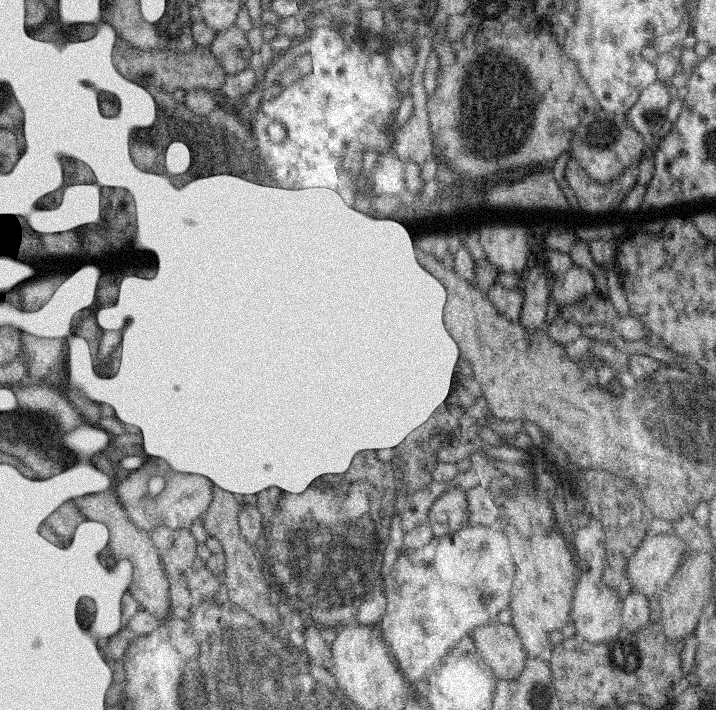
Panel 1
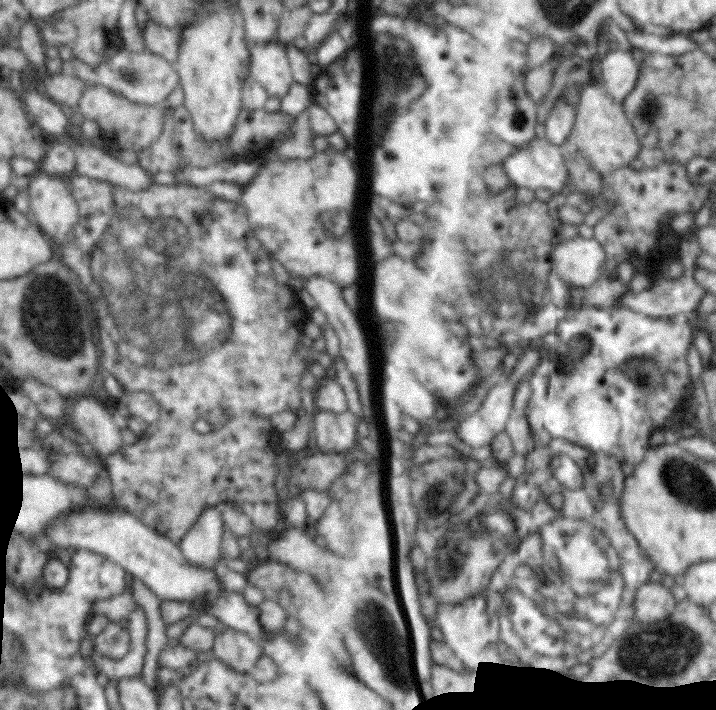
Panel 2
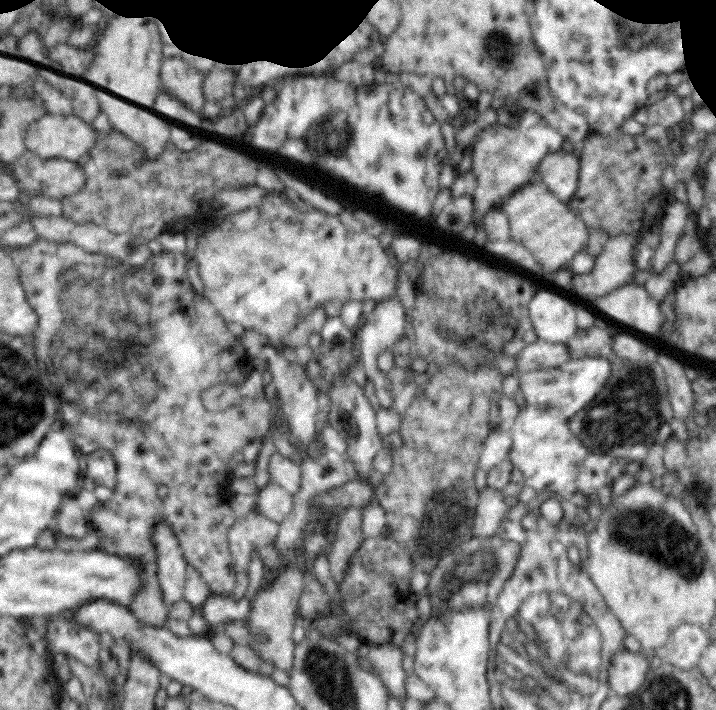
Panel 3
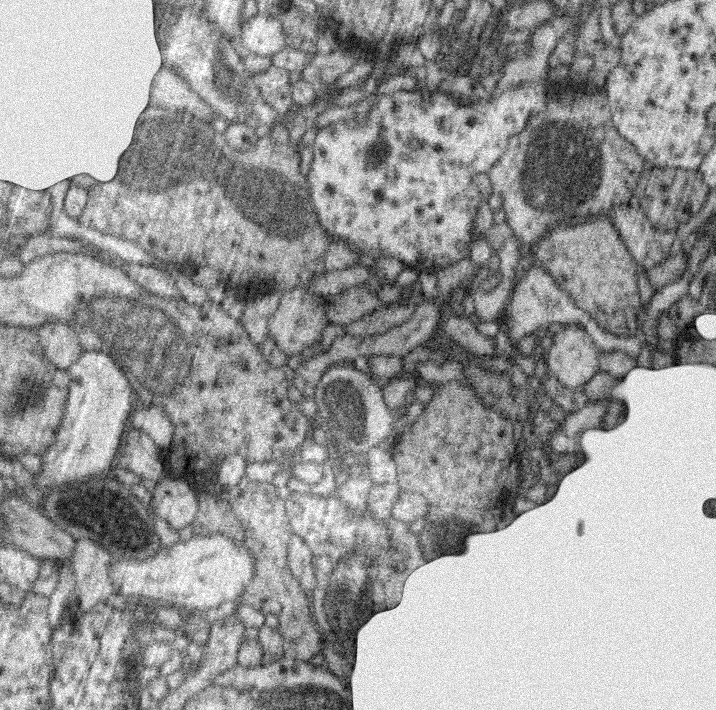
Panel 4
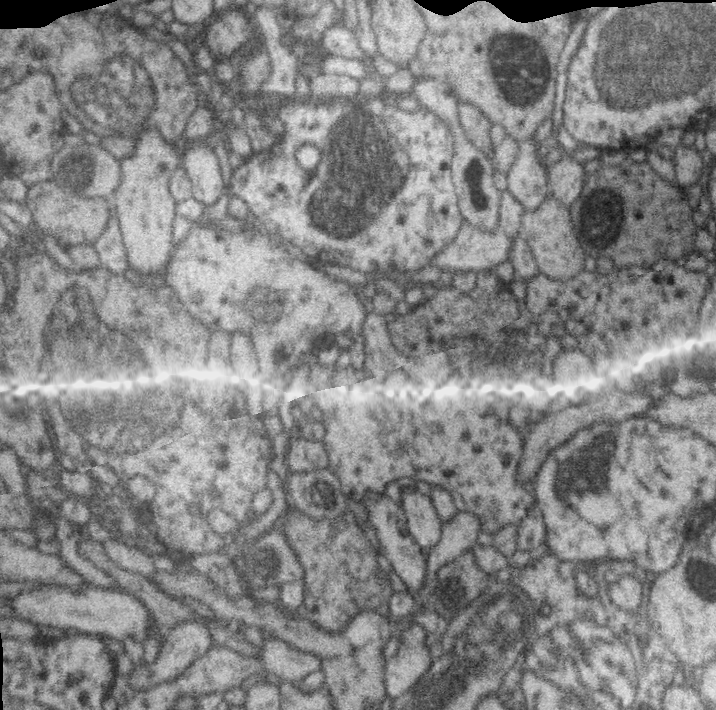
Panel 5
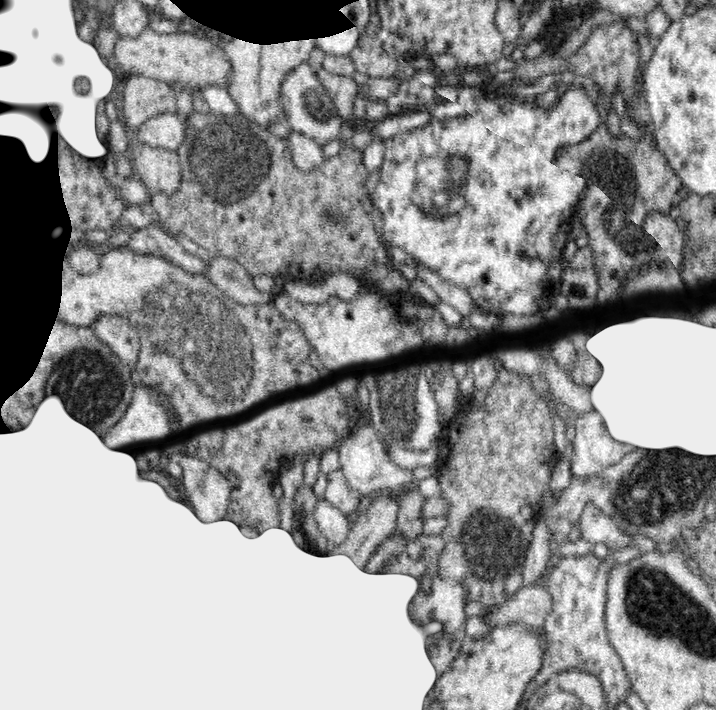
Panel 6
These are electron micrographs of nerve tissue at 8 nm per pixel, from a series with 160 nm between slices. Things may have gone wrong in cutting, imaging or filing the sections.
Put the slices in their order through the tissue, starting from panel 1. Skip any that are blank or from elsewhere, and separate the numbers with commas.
1, 4, 6, 3, 2, 5

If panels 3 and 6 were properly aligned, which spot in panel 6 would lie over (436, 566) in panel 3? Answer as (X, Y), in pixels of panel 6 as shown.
(470, 609)

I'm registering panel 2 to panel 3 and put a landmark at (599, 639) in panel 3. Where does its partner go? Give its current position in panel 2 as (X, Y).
(613, 568)

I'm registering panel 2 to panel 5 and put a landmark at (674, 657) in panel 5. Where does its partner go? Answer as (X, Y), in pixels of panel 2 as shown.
(658, 560)

